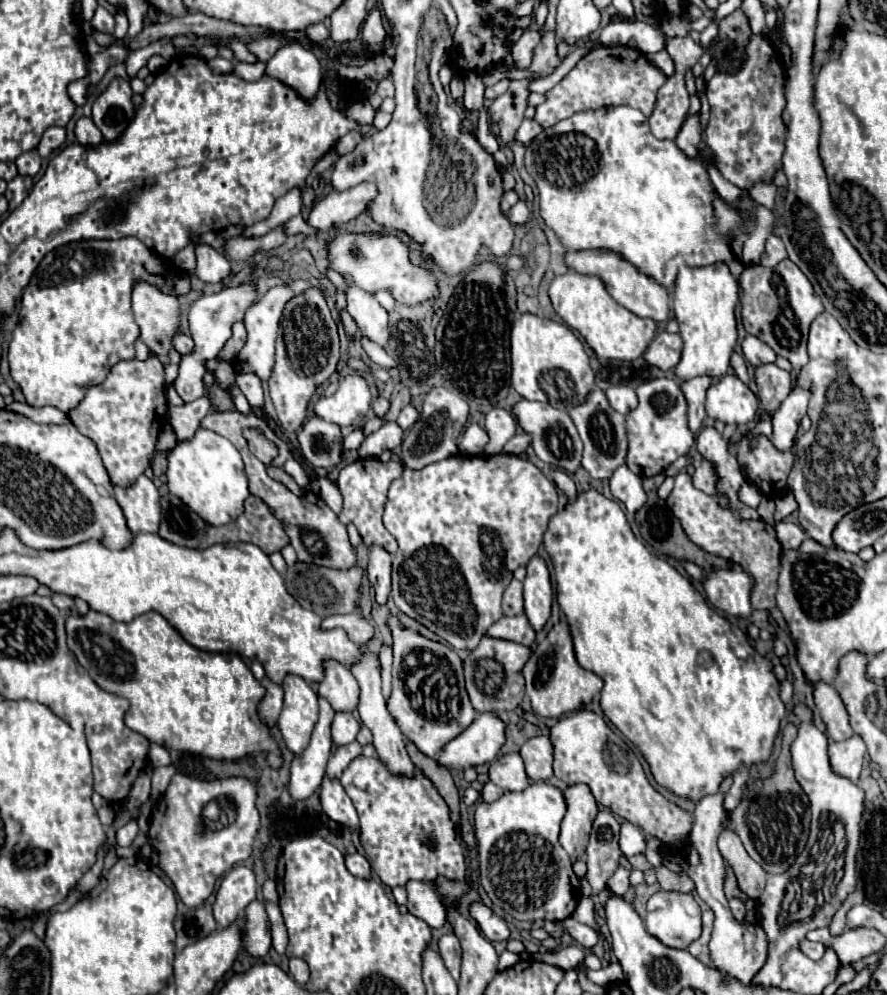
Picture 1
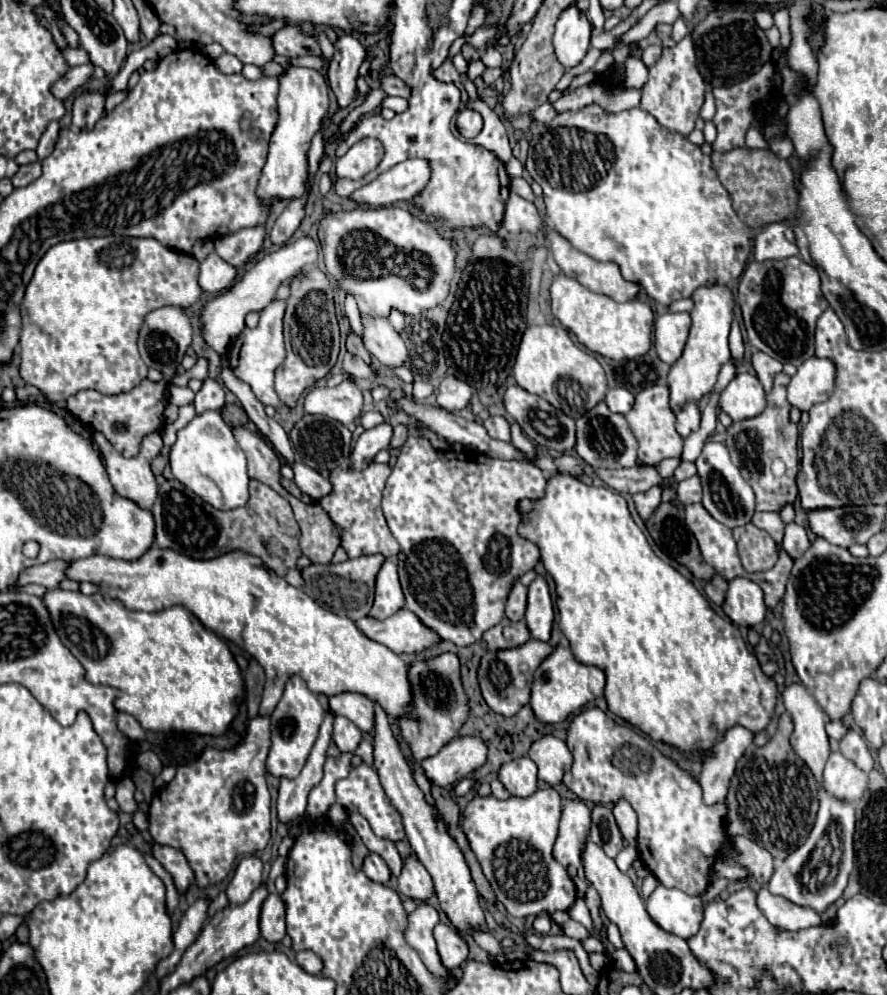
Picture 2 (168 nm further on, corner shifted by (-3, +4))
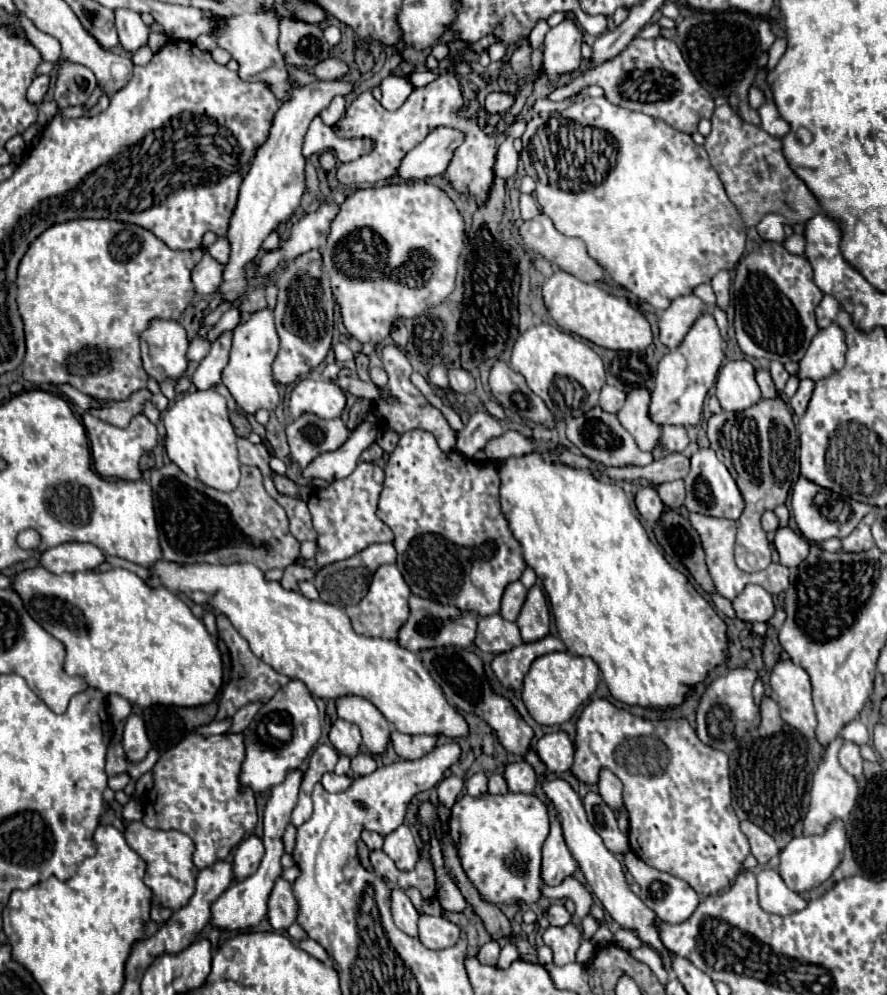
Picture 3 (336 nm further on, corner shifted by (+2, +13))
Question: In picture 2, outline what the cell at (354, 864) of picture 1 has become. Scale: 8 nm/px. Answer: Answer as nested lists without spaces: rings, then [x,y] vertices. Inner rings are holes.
[[[370,853],[370,857],[364,859],[364,873],[376,883],[388,883],[392,877],[388,865],[376,853]]]

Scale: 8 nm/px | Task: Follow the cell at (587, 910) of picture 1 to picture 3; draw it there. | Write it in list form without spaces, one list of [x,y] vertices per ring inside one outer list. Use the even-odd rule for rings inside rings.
[[[621,928],[618,932],[616,932],[614,941],[620,947],[626,950],[635,950],[642,946],[641,941],[629,930],[625,930]]]

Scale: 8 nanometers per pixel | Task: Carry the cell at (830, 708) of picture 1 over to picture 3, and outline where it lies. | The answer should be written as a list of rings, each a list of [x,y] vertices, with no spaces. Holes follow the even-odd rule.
[[[851,740],[843,742],[843,746],[839,750],[839,762],[849,774],[859,778],[861,772],[863,772],[863,758],[859,754],[859,744],[855,744]]]

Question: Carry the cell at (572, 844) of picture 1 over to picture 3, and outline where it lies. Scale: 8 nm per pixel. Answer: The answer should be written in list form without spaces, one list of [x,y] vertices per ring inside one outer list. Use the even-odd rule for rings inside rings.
[[[555,816],[551,820],[551,832],[543,844],[541,878],[545,884],[557,886],[563,882],[563,878],[571,876],[575,868],[577,868],[577,862],[565,844],[565,838],[561,832],[561,820]]]

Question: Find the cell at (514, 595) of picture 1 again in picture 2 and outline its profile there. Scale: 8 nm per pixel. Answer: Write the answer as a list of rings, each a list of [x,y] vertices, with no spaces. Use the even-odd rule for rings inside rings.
[[[518,581],[514,589],[508,595],[508,605],[506,605],[506,617],[510,621],[522,621],[526,613],[526,593],[528,589]]]

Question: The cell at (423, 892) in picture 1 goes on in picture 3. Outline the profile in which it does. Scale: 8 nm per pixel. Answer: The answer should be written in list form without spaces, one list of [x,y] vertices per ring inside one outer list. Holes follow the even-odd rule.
[[[401,824],[397,830],[385,836],[383,852],[395,862],[399,870],[413,870],[419,860],[419,848],[415,844],[413,832],[407,824]]]

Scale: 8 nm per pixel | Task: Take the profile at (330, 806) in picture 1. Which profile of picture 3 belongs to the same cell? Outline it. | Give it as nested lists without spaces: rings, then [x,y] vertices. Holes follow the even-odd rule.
[[[363,830],[361,832],[361,840],[367,844],[369,850],[377,850],[383,846],[383,836],[377,834],[377,832],[369,832],[369,830]]]

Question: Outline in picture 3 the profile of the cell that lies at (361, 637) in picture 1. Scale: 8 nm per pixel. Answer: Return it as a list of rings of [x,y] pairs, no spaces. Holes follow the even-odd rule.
[[[409,596],[409,610],[409,620],[399,628],[395,642],[411,652],[419,652],[425,648],[445,648],[451,644],[467,648],[467,644],[471,644],[475,638],[477,616],[473,612],[461,612],[453,606],[441,606],[419,596]]]

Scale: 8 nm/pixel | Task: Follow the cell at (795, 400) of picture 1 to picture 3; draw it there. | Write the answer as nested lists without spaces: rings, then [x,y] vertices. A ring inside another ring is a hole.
[[[831,324],[829,328],[821,330],[805,356],[799,360],[797,378],[809,378],[813,382],[823,380],[825,376],[831,376],[833,372],[841,370],[845,364],[845,340],[843,330],[837,324]]]

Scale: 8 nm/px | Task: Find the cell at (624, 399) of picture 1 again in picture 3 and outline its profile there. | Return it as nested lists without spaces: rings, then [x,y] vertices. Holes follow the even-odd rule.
[[[605,386],[601,390],[601,398],[599,398],[599,406],[607,412],[619,412],[621,406],[625,404],[625,394],[621,390],[617,390],[615,386]]]

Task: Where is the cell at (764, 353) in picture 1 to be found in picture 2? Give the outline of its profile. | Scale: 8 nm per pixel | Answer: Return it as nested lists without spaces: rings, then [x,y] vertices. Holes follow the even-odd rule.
[[[754,351],[752,365],[754,365],[756,373],[758,373],[758,379],[760,379],[762,387],[764,387],[764,391],[770,393],[772,383],[774,383],[774,375],[782,371],[782,363],[780,361],[774,361],[772,357],[766,357],[766,353]]]

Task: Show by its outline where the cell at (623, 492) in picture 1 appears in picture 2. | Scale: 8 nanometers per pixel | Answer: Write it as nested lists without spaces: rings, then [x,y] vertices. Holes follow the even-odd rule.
[[[652,487],[646,493],[636,493],[634,495],[634,503],[636,503],[638,515],[646,521],[646,519],[650,519],[654,515],[658,505],[662,503],[662,489],[660,487]]]

